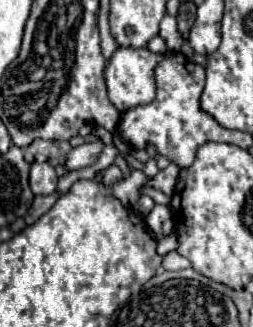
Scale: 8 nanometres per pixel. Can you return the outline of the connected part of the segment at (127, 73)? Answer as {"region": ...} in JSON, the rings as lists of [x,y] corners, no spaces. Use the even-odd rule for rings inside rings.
{"region":[[[119,47],[105,69],[105,83],[109,101],[119,109],[127,111],[137,105],[147,105],[155,99],[155,67],[165,59],[165,53],[151,53],[149,49]]]}

